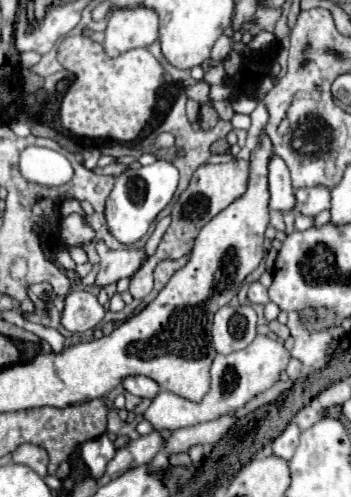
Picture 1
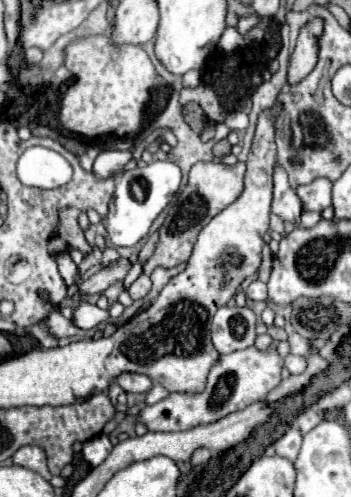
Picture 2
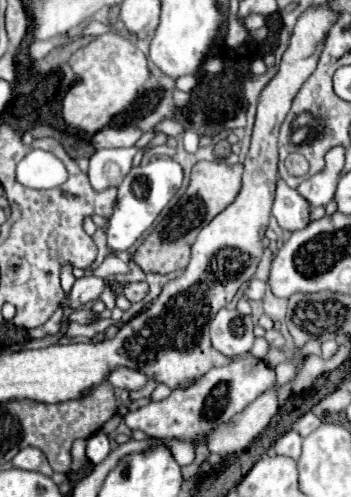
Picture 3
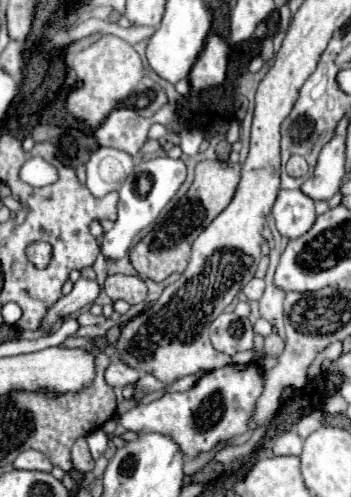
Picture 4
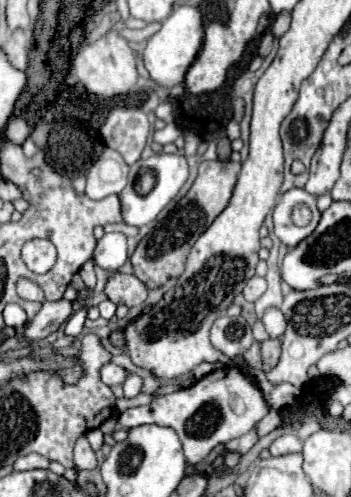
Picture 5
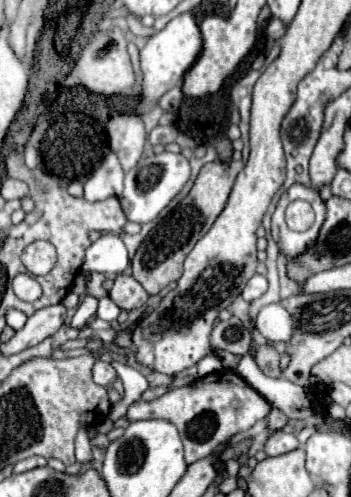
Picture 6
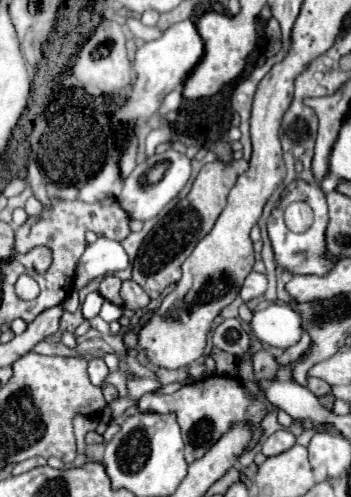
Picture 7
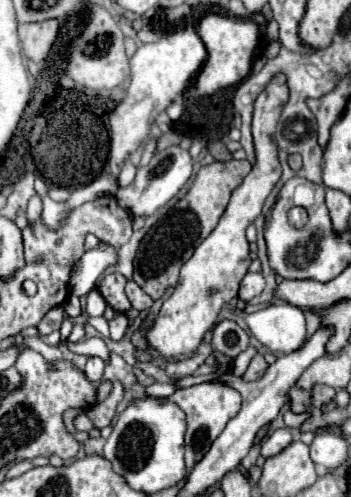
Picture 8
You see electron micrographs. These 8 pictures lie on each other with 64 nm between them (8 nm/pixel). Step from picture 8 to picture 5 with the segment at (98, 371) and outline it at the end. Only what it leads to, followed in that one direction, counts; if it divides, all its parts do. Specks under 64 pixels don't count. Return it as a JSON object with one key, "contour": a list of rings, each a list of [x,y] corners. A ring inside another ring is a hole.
{"contour":[[[106,364],[106,366],[100,370],[100,376],[102,376],[104,384],[116,386],[116,384],[124,384],[124,380],[126,380],[126,376],[128,376],[128,370],[122,368],[122,366],[116,366],[116,364]]]}

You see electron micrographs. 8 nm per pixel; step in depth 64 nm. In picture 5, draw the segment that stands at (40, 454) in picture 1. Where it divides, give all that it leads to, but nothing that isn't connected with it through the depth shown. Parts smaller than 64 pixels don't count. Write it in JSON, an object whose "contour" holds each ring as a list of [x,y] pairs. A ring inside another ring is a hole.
{"contour":[[[34,452],[20,456],[14,462],[14,470],[34,470],[34,468],[48,468],[48,466],[50,466],[50,460],[40,454],[34,454]]]}

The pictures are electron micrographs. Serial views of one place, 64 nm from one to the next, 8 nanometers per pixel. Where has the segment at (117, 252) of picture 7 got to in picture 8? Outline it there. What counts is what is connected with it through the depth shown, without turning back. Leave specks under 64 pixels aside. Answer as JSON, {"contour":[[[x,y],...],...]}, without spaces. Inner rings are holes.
{"contour":[[[100,242],[96,248],[88,250],[76,264],[72,270],[72,280],[70,280],[70,288],[76,296],[84,296],[90,290],[96,288],[98,278],[104,274],[106,268],[116,266],[118,260],[118,248]]]}

